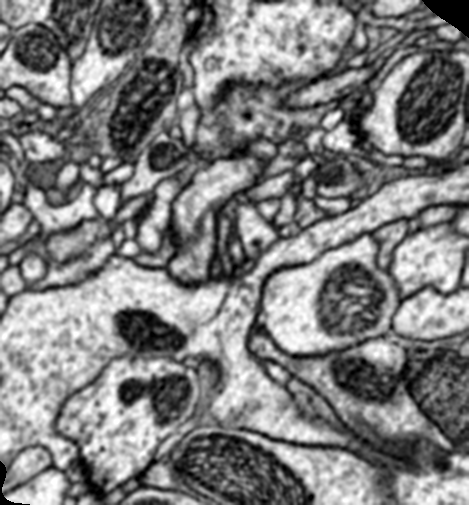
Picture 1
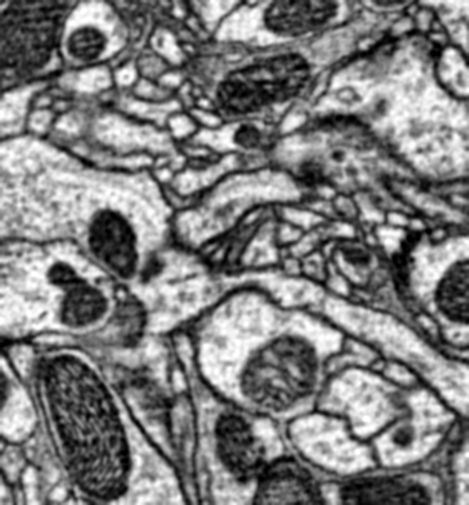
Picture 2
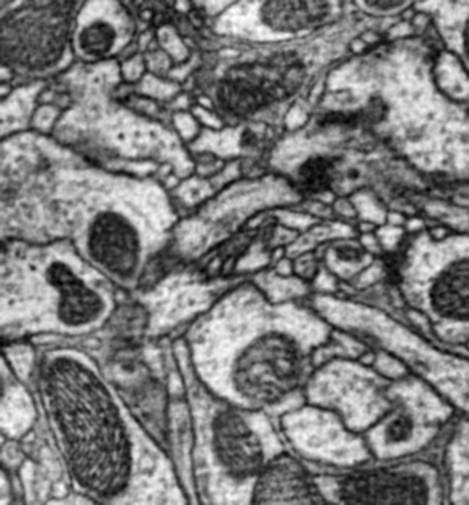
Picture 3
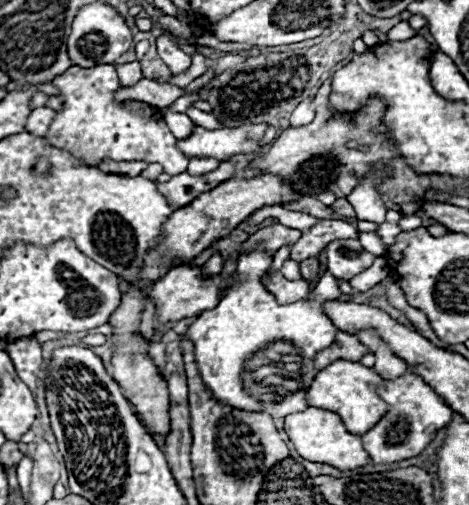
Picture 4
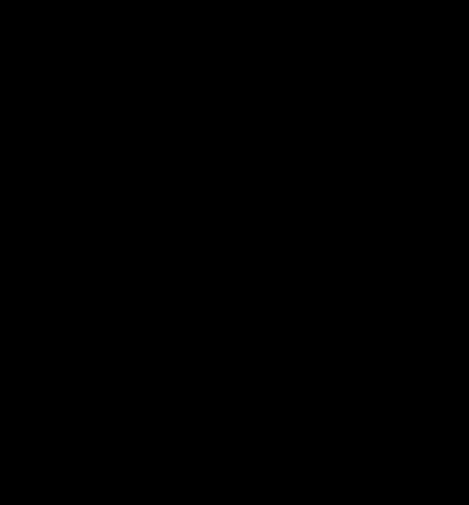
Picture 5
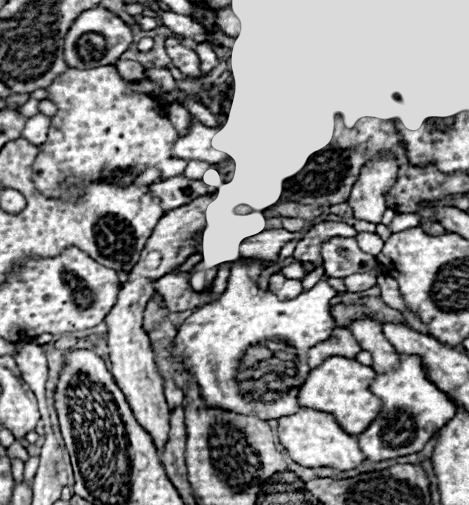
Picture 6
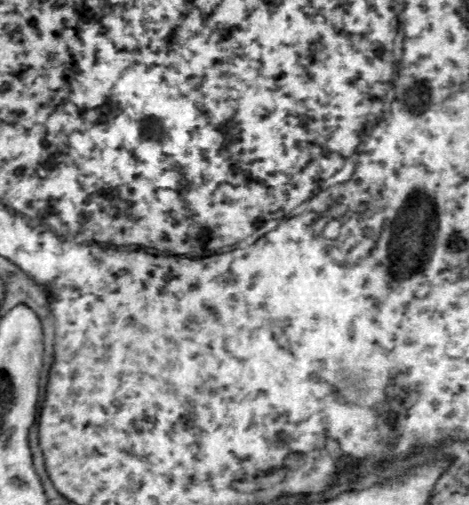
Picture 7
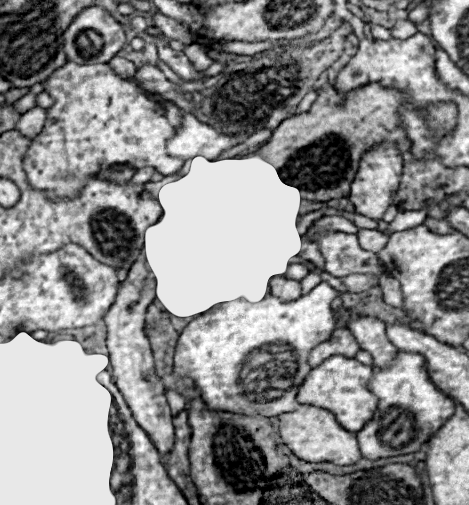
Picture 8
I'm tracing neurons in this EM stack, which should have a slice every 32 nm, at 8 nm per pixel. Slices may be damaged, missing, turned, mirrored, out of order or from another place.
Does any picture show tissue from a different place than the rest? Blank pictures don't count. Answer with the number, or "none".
7

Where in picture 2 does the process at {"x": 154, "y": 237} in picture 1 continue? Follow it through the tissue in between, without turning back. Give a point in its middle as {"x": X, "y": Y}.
{"x": 188, "y": 182}

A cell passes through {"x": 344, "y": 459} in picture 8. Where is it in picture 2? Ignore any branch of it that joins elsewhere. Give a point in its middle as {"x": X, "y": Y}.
{"x": 324, "y": 441}

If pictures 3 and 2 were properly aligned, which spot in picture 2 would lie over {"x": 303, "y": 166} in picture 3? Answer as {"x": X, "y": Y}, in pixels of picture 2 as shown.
{"x": 300, "y": 161}

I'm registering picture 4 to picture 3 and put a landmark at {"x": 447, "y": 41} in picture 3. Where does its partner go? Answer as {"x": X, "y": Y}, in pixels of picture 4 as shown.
{"x": 441, "y": 44}

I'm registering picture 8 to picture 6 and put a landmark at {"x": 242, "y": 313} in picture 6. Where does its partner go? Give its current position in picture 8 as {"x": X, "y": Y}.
{"x": 244, "y": 317}

